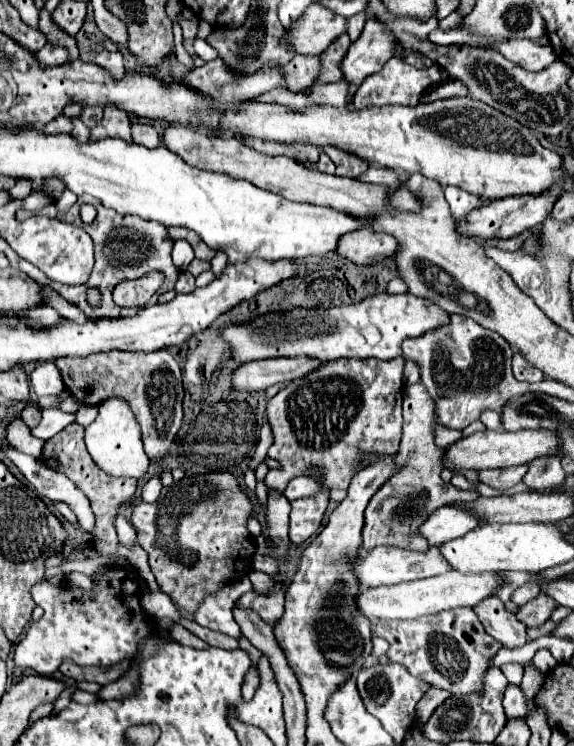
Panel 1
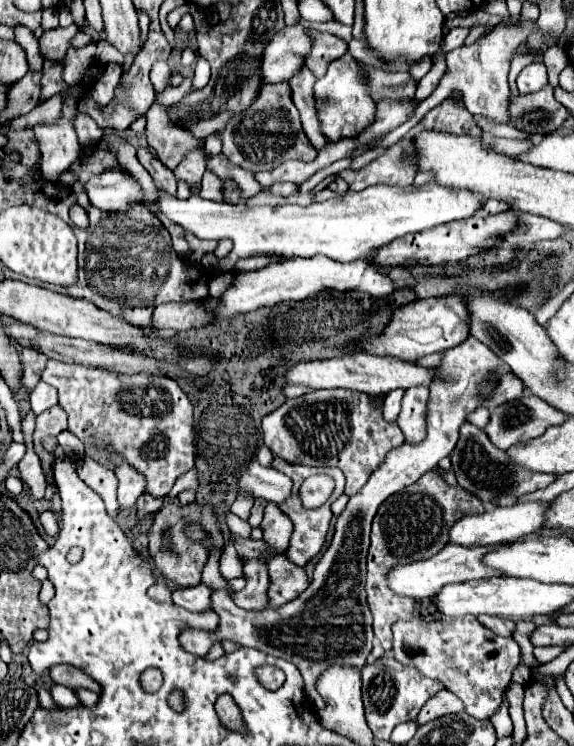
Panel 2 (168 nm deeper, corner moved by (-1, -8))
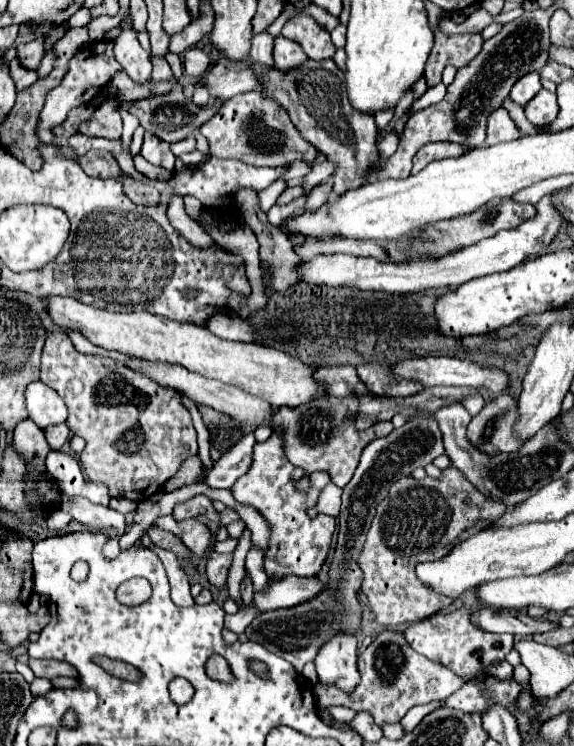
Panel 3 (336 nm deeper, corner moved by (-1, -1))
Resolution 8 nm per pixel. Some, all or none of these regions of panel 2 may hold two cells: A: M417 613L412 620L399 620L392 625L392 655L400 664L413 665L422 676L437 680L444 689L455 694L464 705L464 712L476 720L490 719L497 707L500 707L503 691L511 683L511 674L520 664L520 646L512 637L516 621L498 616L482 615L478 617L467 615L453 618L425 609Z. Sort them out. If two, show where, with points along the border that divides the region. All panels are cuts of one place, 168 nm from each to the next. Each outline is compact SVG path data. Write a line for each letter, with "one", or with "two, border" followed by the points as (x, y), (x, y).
A: two, border (478, 617), (482, 623), (494, 632), (511, 637)

